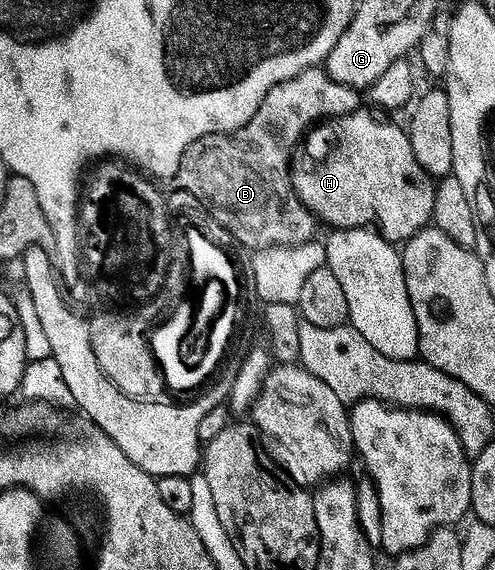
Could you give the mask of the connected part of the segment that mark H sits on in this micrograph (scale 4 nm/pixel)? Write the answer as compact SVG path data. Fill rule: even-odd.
M357 110L355 112L347 112L344 116L333 116L325 118L312 125L302 137L302 143L299 145L298 151L293 155L290 161L290 171L292 173L292 188L296 192L296 197L303 202L316 217L321 225L329 224L329 229L339 228L370 228L375 229L380 235L391 242L403 242L408 240L415 232L419 232L422 228L429 227L432 219L432 211L434 210L434 194L436 193L436 184L433 177L429 176L426 170L422 170L422 166L418 166L418 158L414 158L414 150L410 150L410 138L407 131L403 127L400 128L396 124L391 124L388 120L379 120L375 116L377 113L364 112L365 110Z

